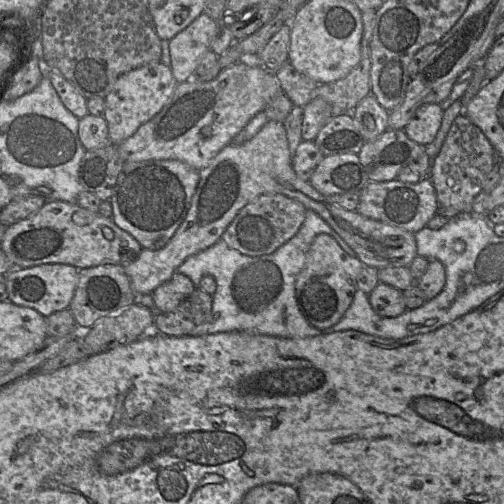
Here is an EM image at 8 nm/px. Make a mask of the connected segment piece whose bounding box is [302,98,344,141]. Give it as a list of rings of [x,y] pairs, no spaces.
[[[314,98],[303,109],[302,139],[305,141],[314,141],[321,128],[330,119],[344,113],[322,98]]]

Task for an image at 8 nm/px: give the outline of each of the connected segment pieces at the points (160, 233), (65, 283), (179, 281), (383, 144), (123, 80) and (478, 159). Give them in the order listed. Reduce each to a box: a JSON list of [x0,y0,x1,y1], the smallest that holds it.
[[110,160,200,250],[6,264,79,318],[151,272,196,313],[358,130,425,182],[104,62,178,146],[429,114,497,214]]

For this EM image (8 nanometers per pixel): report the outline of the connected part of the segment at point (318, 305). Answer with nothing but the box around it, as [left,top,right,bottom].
[295,235,364,330]

